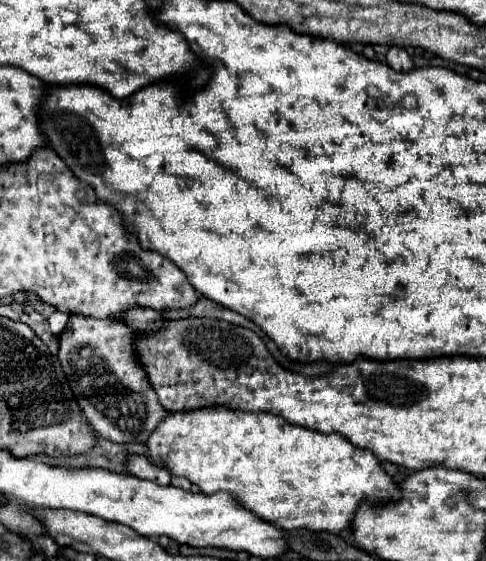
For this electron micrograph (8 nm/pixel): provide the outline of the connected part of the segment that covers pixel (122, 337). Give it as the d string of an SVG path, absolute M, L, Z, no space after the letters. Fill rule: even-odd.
M72 314L66 328L60 334L58 358L82 414L96 432L100 432L104 438L116 444L130 444L130 442L142 444L156 428L156 424L166 416L166 410L160 406L156 398L156 392L148 384L146 372L138 366L136 358L132 356L132 338L134 330L130 330L122 320L116 318L96 320L96 318L84 318L80 314Z

